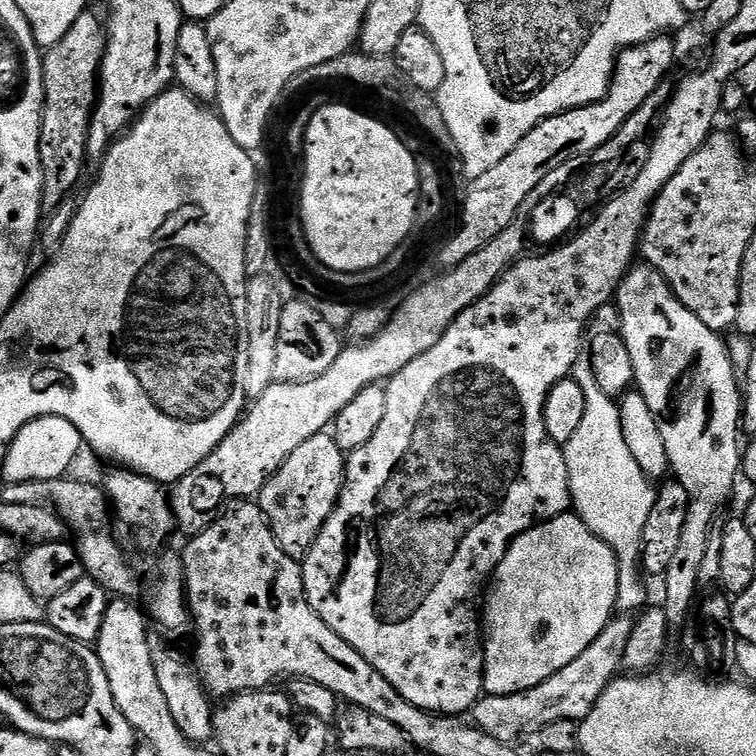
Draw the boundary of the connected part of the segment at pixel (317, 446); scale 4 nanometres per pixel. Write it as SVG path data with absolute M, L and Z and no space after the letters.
M321 434L302 442L261 490L258 503L264 511L264 519L271 524L274 538L291 560L303 561L336 508L344 488L345 463L345 453L336 445L335 439Z

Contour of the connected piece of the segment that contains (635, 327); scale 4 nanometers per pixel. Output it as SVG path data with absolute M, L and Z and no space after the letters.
M633 266L628 269L628 274L620 283L614 297L614 308L618 313L618 331L622 339L626 342L626 350L630 350L630 362L634 362L634 378L636 379L635 387L640 391L642 396L646 398L647 405L650 410L656 415L658 422L658 430L662 430L662 442L666 442L666 454L668 455L668 467L671 475L680 483L686 490L688 495L688 513L686 514L686 526L682 526L682 538L678 541L678 550L674 554L674 559L670 561L670 566L664 571L662 583L664 583L664 601L662 607L669 625L673 629L680 628L684 624L684 619L688 616L688 611L692 608L692 599L698 593L698 585L700 583L700 567L702 566L702 558L705 557L706 540L710 535L712 525L717 523L720 507L728 500L728 495L732 492L732 487L736 484L736 476L741 475L740 457L742 455L742 444L740 448L740 436L742 437L742 388L736 384L736 375L738 369L732 363L732 354L729 345L724 344L725 337L721 333L710 330L710 326L706 326L706 322L700 321L699 318L694 318L694 314L690 314L690 310L686 310L686 306L682 306L682 302L675 294L672 293L672 287L662 278L662 274L658 274L658 270L647 266Z

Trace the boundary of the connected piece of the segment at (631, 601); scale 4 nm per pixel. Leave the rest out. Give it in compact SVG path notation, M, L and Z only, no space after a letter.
M587 362L577 364L574 378L584 391L586 410L582 426L578 426L574 438L563 445L568 463L568 485L572 491L571 507L588 529L616 553L620 567L616 607L621 613L636 614L645 607L644 599L648 596L640 563L640 543L646 530L646 518L650 518L650 506L654 506L656 501L656 488L653 481L642 474L642 466L638 466L638 462L634 462L634 457L630 455L626 438L622 438L617 401L598 390L592 365Z

